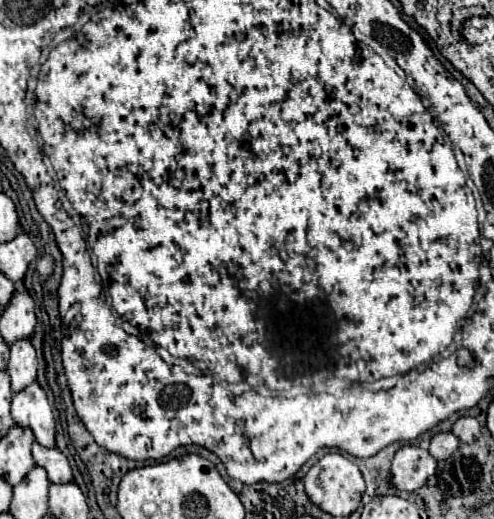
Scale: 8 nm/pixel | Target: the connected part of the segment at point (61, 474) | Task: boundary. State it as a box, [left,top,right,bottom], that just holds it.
[32,443,72,483]

